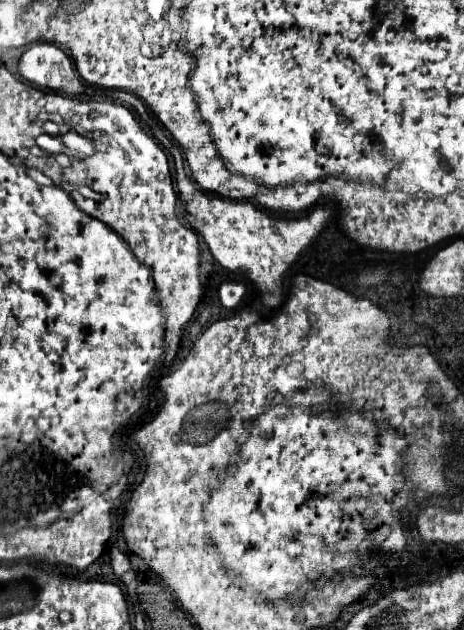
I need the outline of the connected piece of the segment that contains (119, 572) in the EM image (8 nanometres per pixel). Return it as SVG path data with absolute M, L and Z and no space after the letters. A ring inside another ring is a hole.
M117 547L111 549L111 567L113 567L113 571L115 571L115 575L117 575L119 579L123 579L123 575L125 575L127 571L131 571L129 557L127 557L123 551L119 551Z

